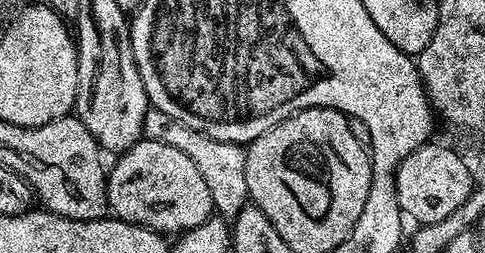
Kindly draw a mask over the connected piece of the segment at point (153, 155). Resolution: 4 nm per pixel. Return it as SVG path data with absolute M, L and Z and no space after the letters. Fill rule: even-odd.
M141 139L117 157L120 158L106 173L108 208L113 218L145 225L165 235L181 235L213 216L210 187L206 187L198 167L194 167L194 159L182 155L178 147Z

